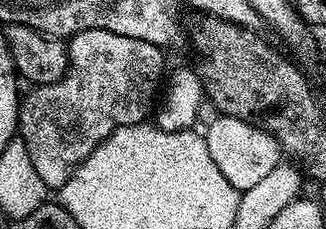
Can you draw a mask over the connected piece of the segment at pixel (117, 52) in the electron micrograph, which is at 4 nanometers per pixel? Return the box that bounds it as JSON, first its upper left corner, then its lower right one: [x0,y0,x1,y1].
[18,29,166,189]

